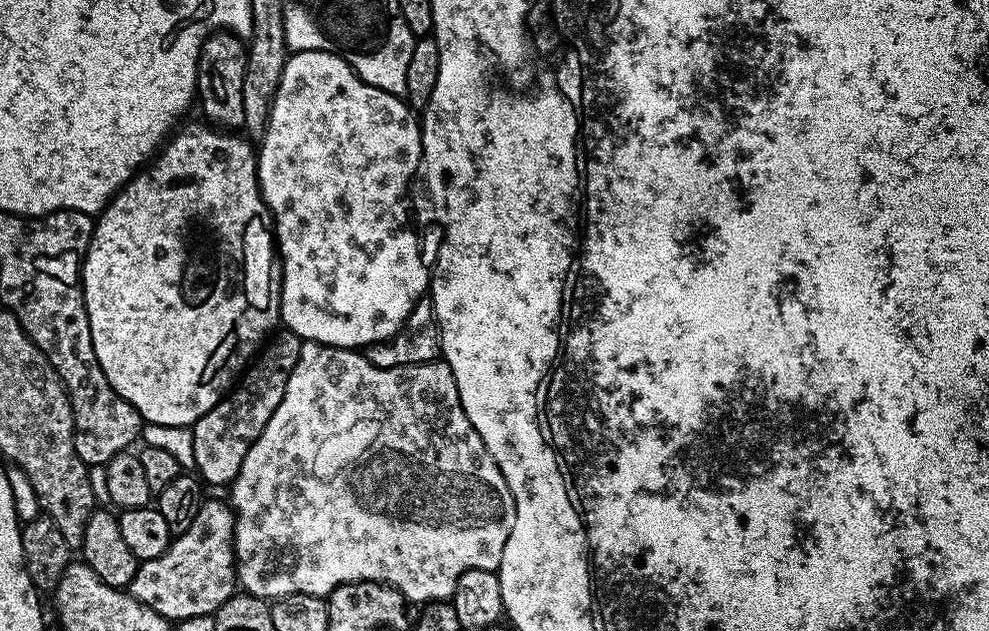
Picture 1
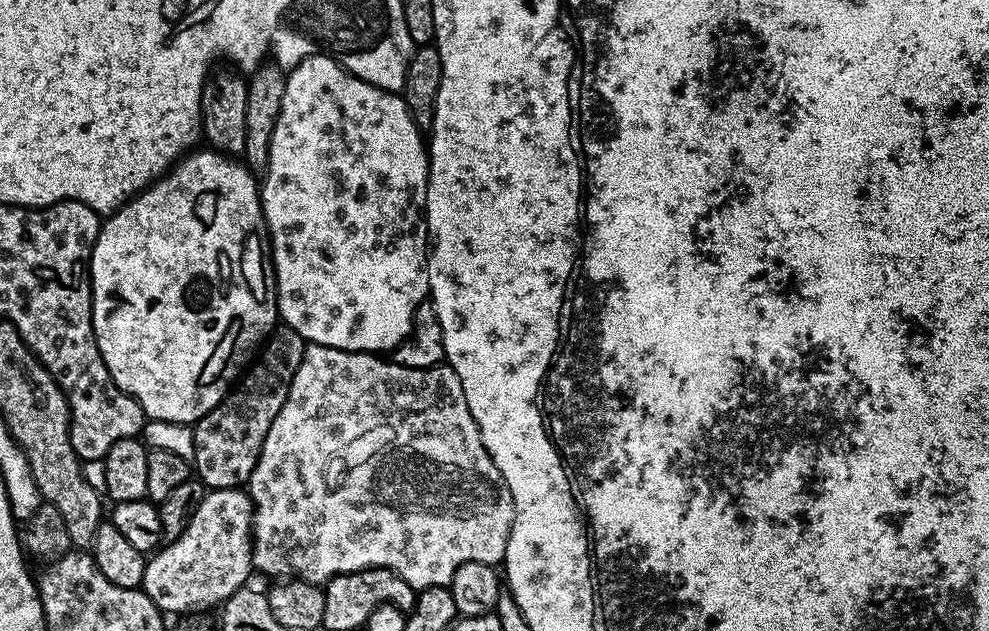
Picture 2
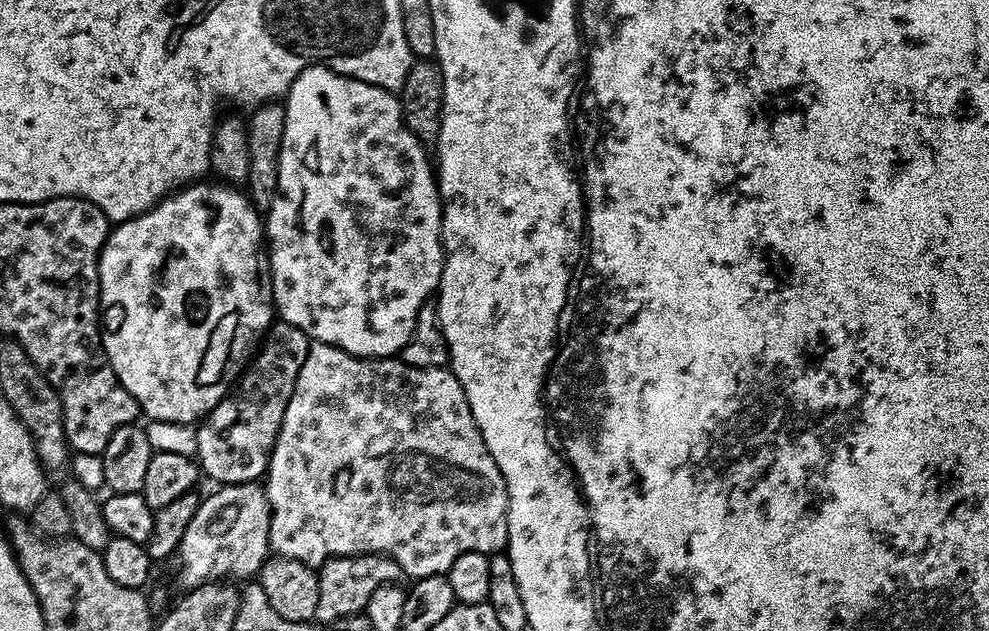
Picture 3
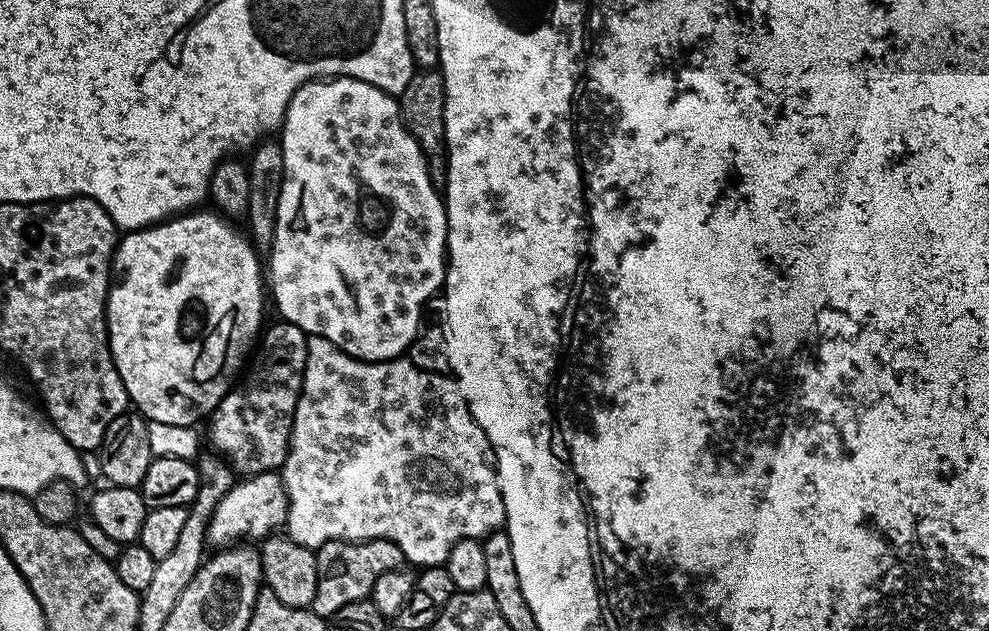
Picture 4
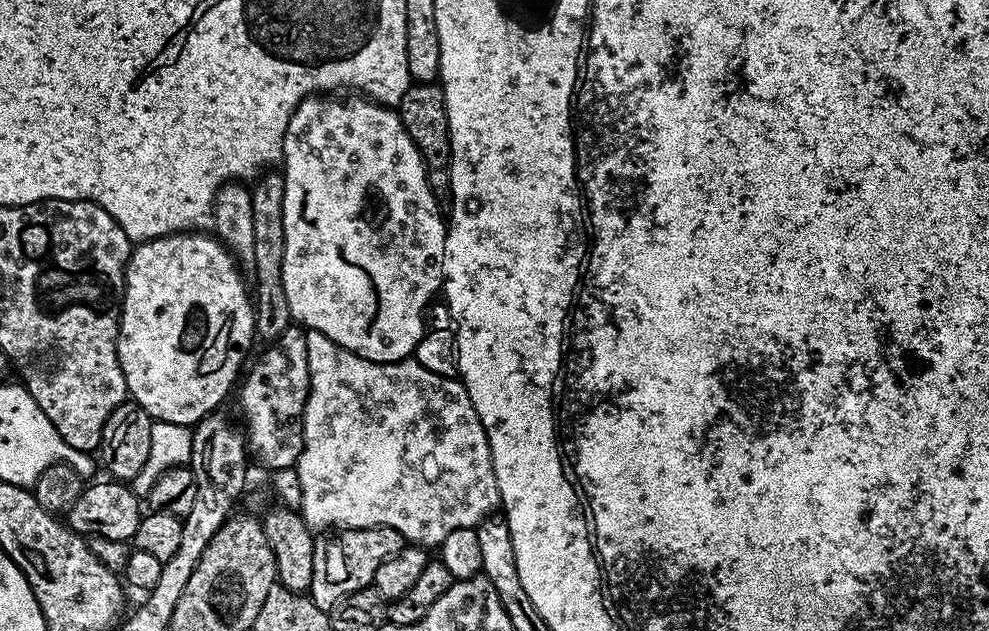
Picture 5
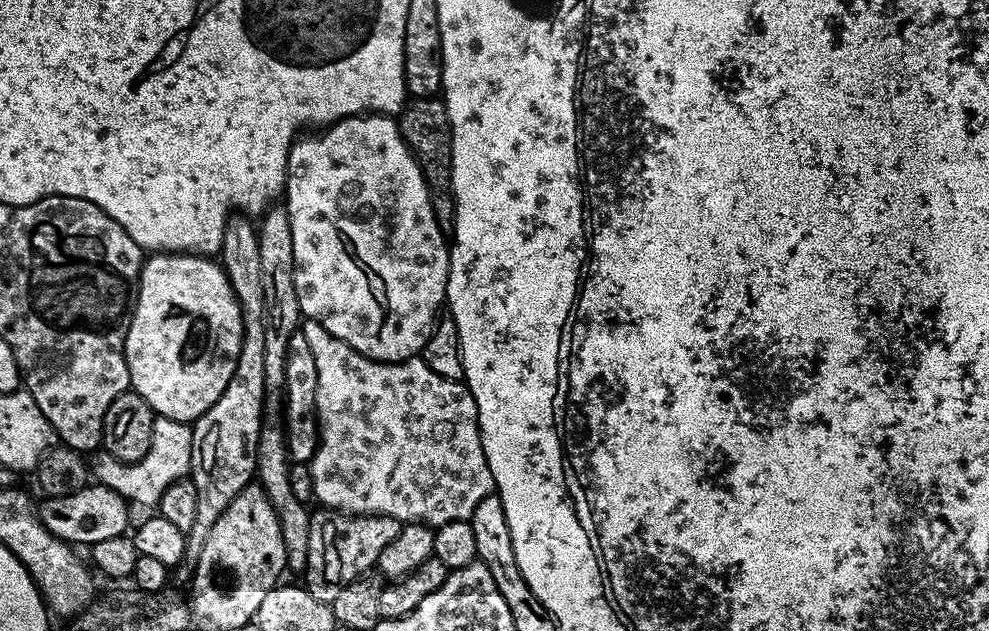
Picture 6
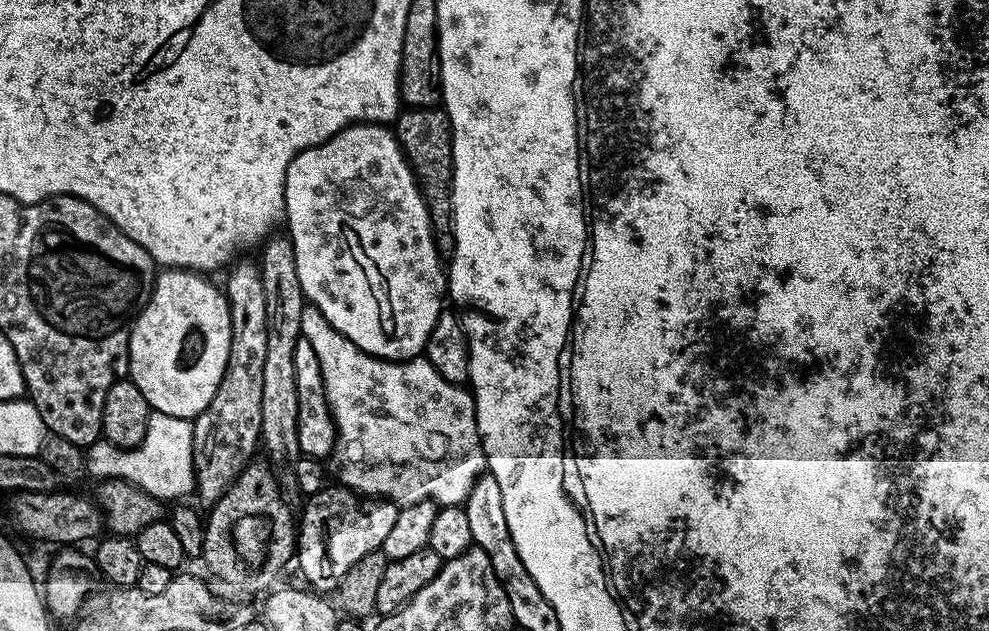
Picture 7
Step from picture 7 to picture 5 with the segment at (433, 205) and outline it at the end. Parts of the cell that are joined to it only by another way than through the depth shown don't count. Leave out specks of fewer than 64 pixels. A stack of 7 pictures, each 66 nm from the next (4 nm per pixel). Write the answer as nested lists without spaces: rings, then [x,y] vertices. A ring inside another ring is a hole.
[[[409,83],[406,94],[402,94],[398,105],[400,121],[418,154],[424,159],[424,167],[428,173],[428,185],[437,201],[444,202],[450,196],[450,169],[452,166],[452,143],[450,142],[450,126],[446,114],[444,90],[439,83]]]

